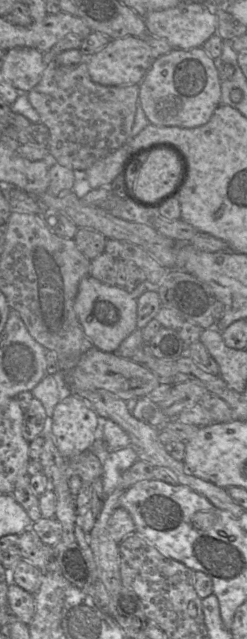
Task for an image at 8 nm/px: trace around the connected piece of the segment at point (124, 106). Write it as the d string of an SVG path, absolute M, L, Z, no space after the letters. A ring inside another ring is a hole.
M50 50L43 53L41 80L26 95L40 116L39 123L49 130L47 149L50 160L74 172L83 172L131 139L139 103L139 85L97 84L91 80L86 62L71 71L61 71L56 67L56 56Z

